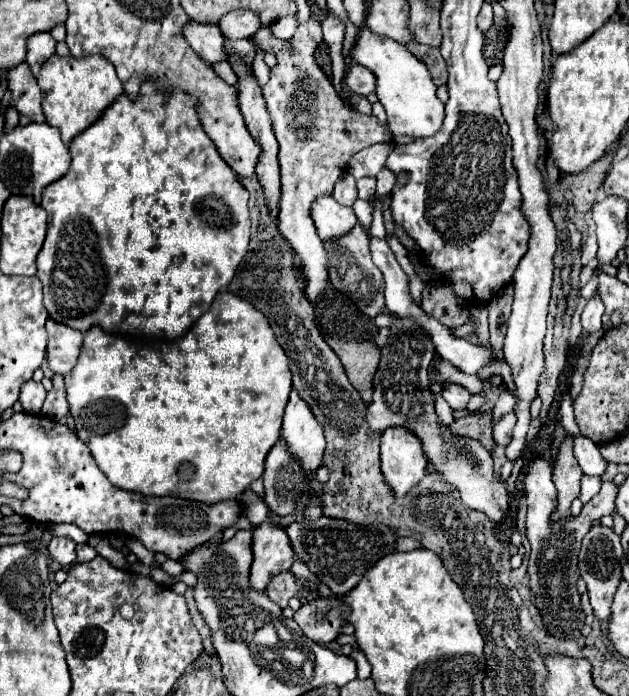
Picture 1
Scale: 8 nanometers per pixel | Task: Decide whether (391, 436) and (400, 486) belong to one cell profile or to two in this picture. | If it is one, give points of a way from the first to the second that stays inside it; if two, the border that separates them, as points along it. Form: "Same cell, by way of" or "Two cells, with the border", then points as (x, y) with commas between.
Same cell, by way of (404, 460)

